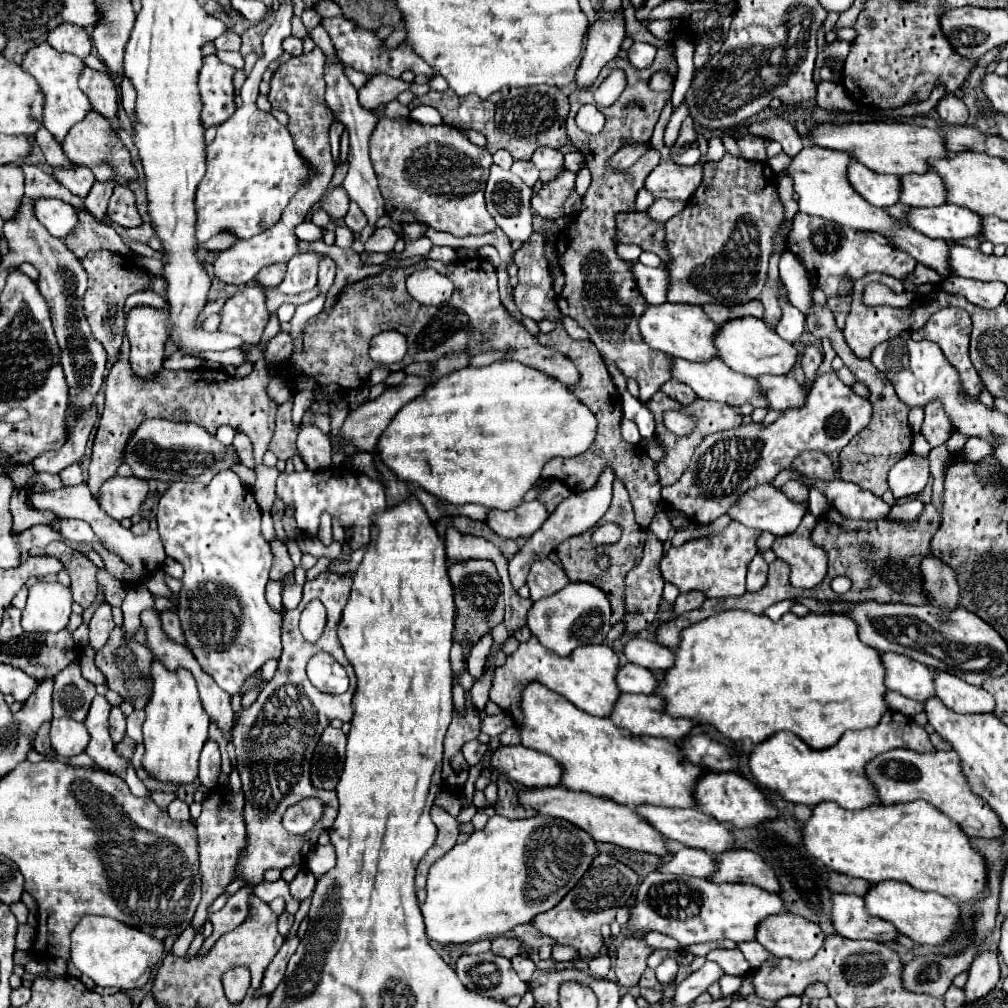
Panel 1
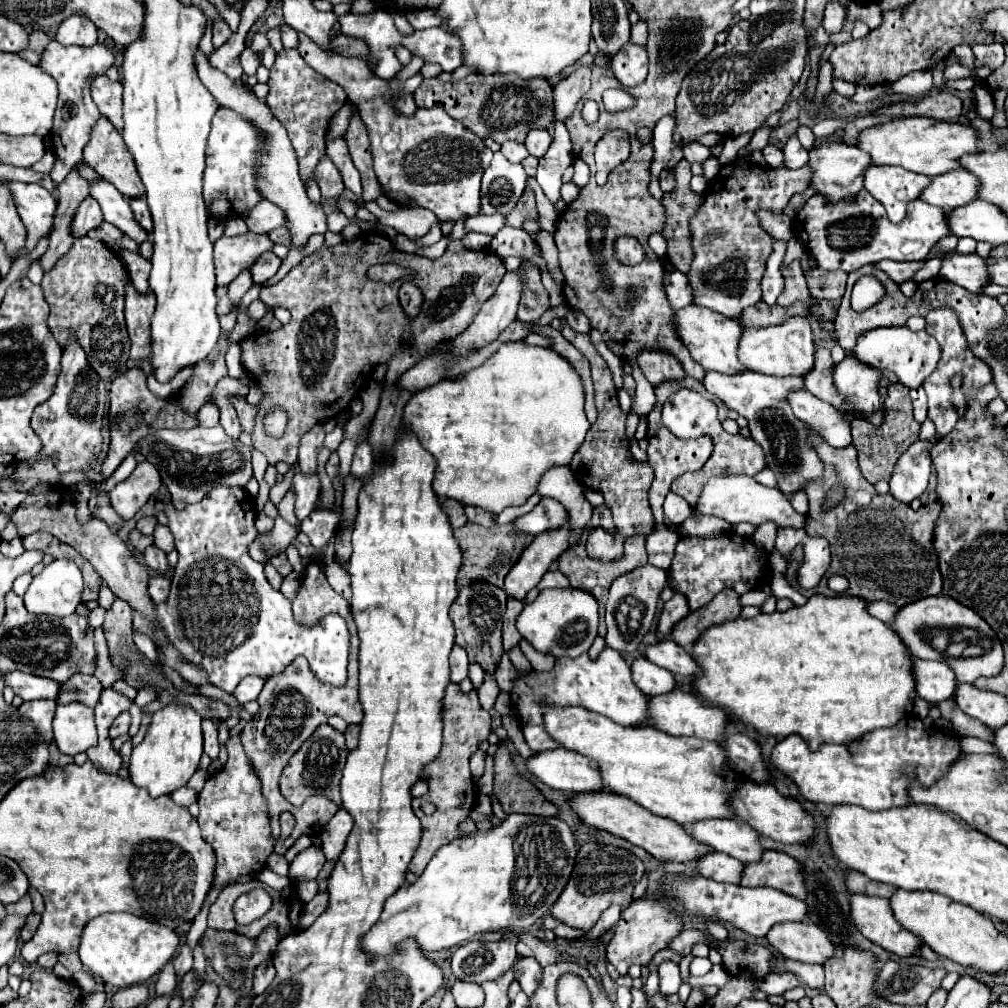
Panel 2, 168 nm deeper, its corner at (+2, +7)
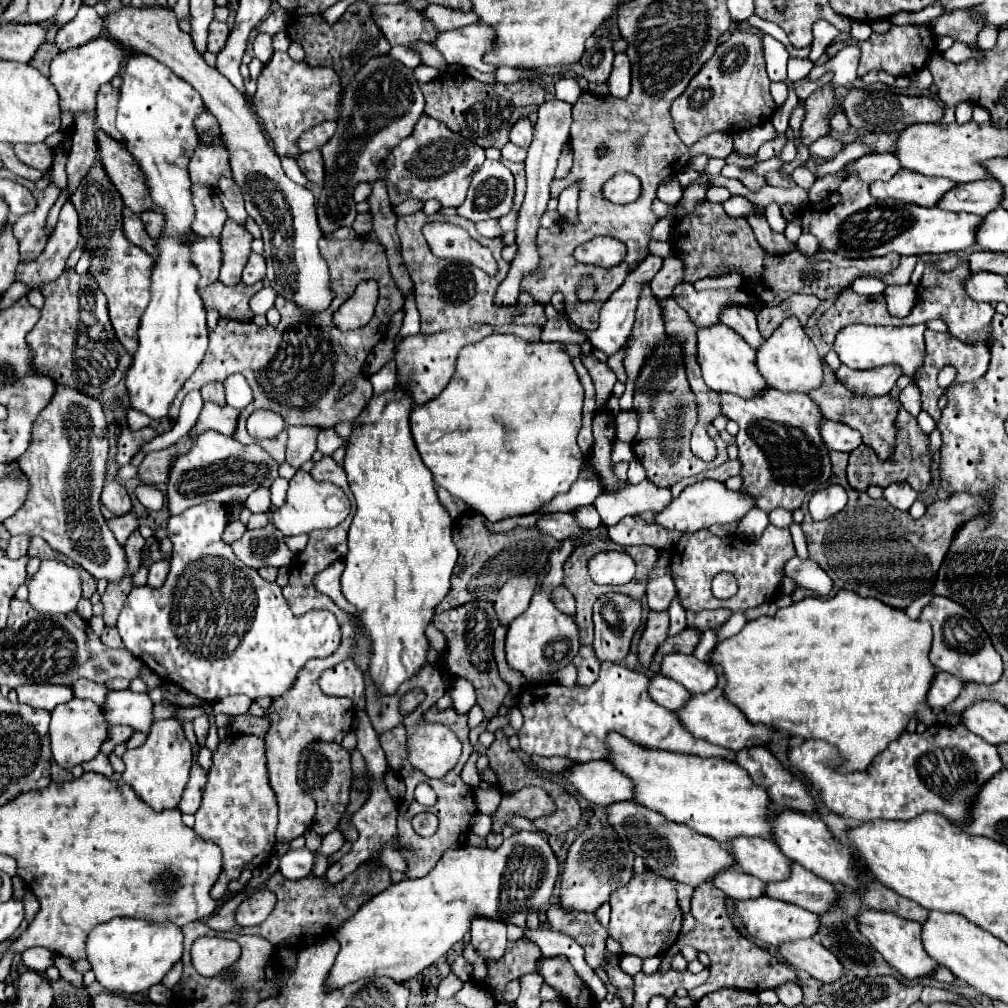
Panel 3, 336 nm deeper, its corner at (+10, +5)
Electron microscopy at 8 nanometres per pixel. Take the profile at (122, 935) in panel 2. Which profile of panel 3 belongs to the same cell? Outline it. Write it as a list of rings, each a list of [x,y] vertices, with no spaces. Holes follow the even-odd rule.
[[[111,919],[91,929],[85,941],[87,961],[97,981],[113,993],[139,993],[159,983],[183,955],[183,935],[173,923],[157,925],[143,919]]]

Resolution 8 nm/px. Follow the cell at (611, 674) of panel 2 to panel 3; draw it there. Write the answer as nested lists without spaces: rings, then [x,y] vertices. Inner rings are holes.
[[[603,661],[601,663],[601,673],[599,679],[585,687],[585,685],[573,685],[573,687],[565,687],[565,685],[555,685],[555,683],[547,683],[547,685],[529,685],[519,699],[519,711],[523,713],[523,727],[519,729],[519,747],[527,753],[527,755],[543,755],[543,757],[567,757],[573,761],[591,761],[591,759],[605,759],[605,747],[603,747],[603,739],[609,731],[617,731],[621,735],[625,735],[627,739],[631,739],[633,743],[645,745],[645,747],[653,747],[653,749],[669,749],[669,751],[677,751],[677,753],[693,753],[693,755],[701,755],[701,757],[709,757],[709,755],[719,755],[725,759],[735,759],[735,753],[715,747],[703,739],[697,739],[693,735],[689,735],[685,731],[683,725],[679,725],[677,717],[673,711],[657,705],[647,693],[645,687],[649,685],[649,677],[643,673],[635,673],[619,663],[611,663],[611,661]]]

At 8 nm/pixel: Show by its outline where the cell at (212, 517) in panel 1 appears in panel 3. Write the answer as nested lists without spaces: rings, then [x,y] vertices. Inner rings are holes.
[[[215,501],[193,505],[185,513],[177,515],[177,517],[169,517],[167,531],[169,531],[169,539],[173,543],[173,555],[171,555],[171,569],[169,569],[167,581],[165,581],[165,585],[161,589],[133,587],[131,593],[127,595],[127,601],[125,601],[123,609],[121,609],[121,613],[119,613],[117,629],[119,629],[119,635],[121,635],[123,643],[125,643],[125,647],[137,659],[141,659],[153,673],[157,673],[161,679],[171,681],[171,683],[179,685],[181,689],[185,689],[185,691],[189,691],[189,693],[193,693],[193,695],[197,695],[201,699],[219,701],[223,697],[237,695],[237,693],[245,693],[251,699],[257,699],[257,697],[277,697],[279,693],[285,693],[285,689],[289,689],[289,685],[293,683],[293,677],[305,665],[305,661],[309,661],[309,659],[325,659],[325,657],[329,657],[329,655],[333,655],[337,651],[339,641],[341,641],[341,629],[339,629],[339,623],[337,623],[335,615],[329,613],[329,611],[311,611],[311,613],[305,613],[301,617],[295,617],[291,613],[285,597],[281,595],[281,587],[277,583],[263,581],[255,569],[249,569],[249,567],[241,565],[241,561],[237,561],[231,545],[223,541],[223,533],[225,533],[227,523],[229,523],[227,507],[223,503],[215,503]]]

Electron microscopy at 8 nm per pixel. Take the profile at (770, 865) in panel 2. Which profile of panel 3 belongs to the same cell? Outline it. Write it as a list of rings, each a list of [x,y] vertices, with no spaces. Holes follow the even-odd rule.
[[[791,863],[789,877],[781,881],[769,881],[765,887],[765,895],[821,915],[825,913],[825,909],[829,909],[829,905],[833,905],[833,897],[837,897],[837,891],[831,883],[819,879],[809,869],[803,869],[799,863]]]

